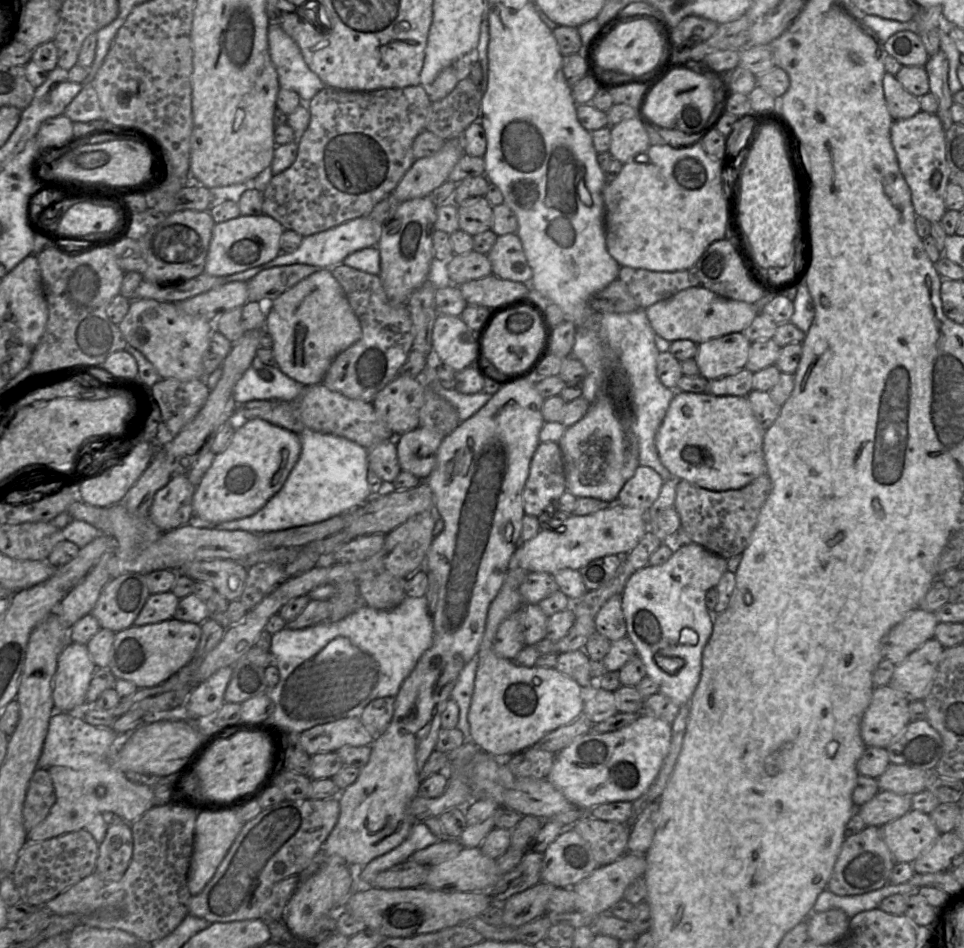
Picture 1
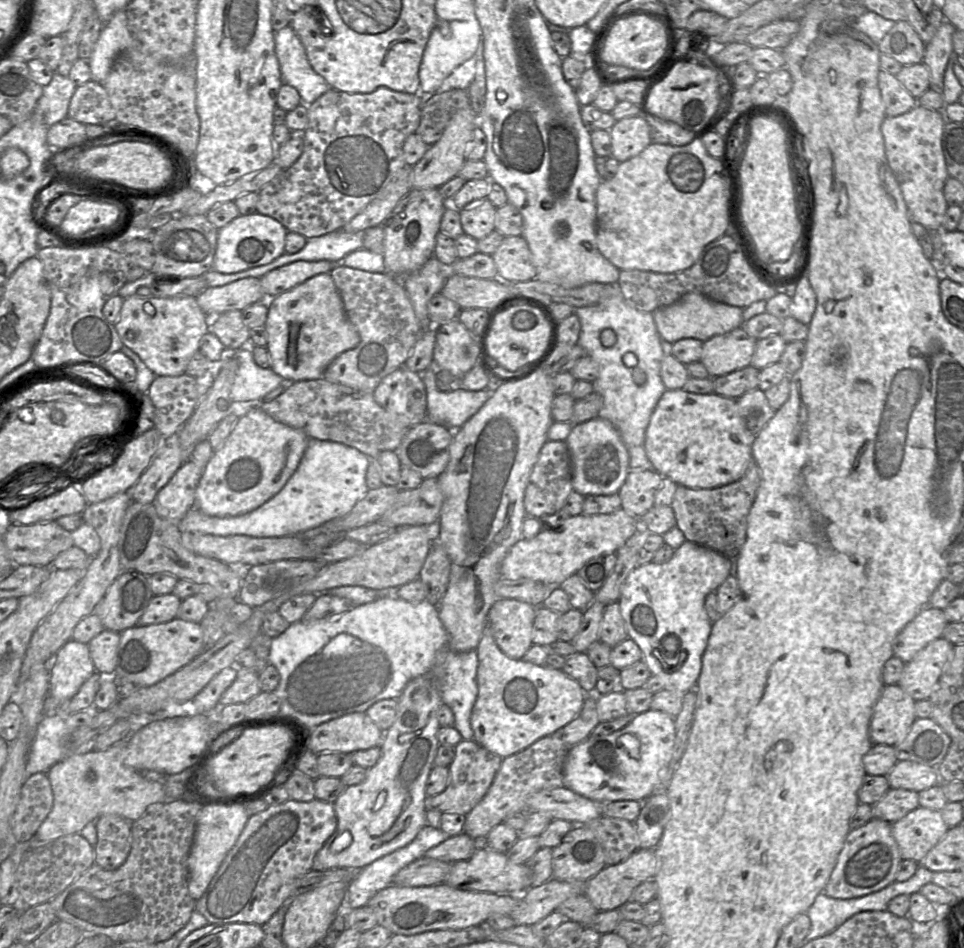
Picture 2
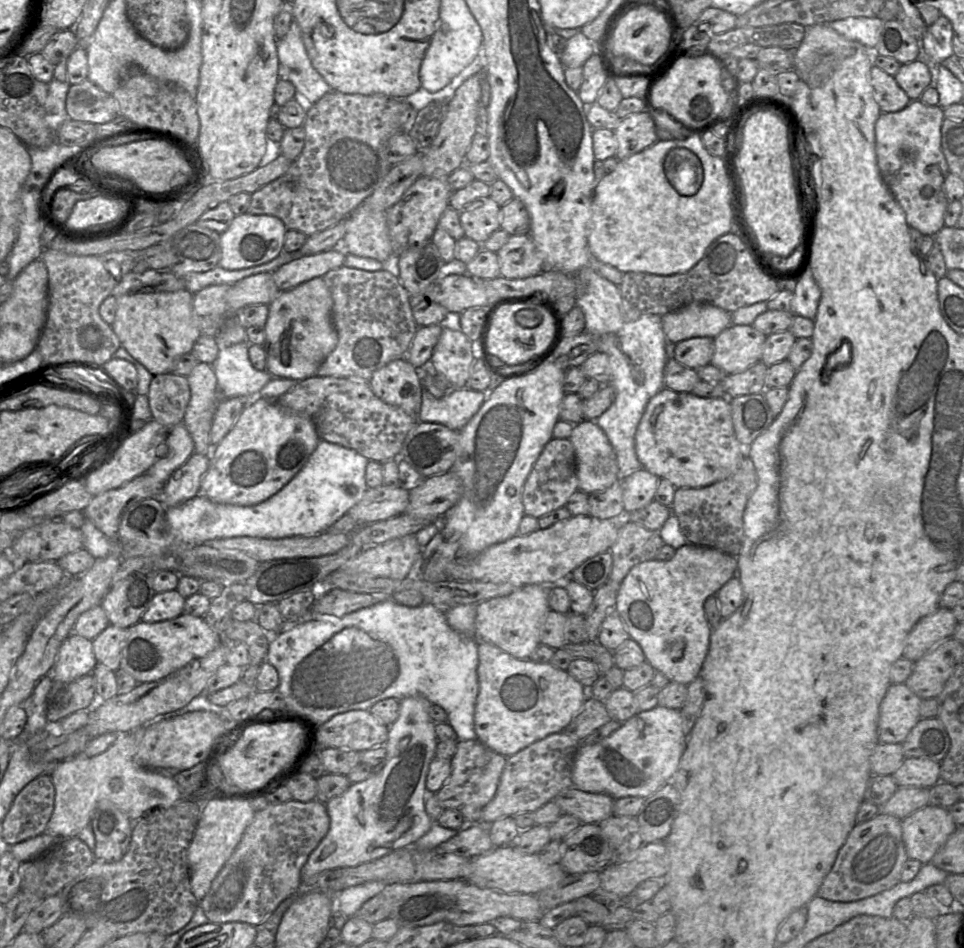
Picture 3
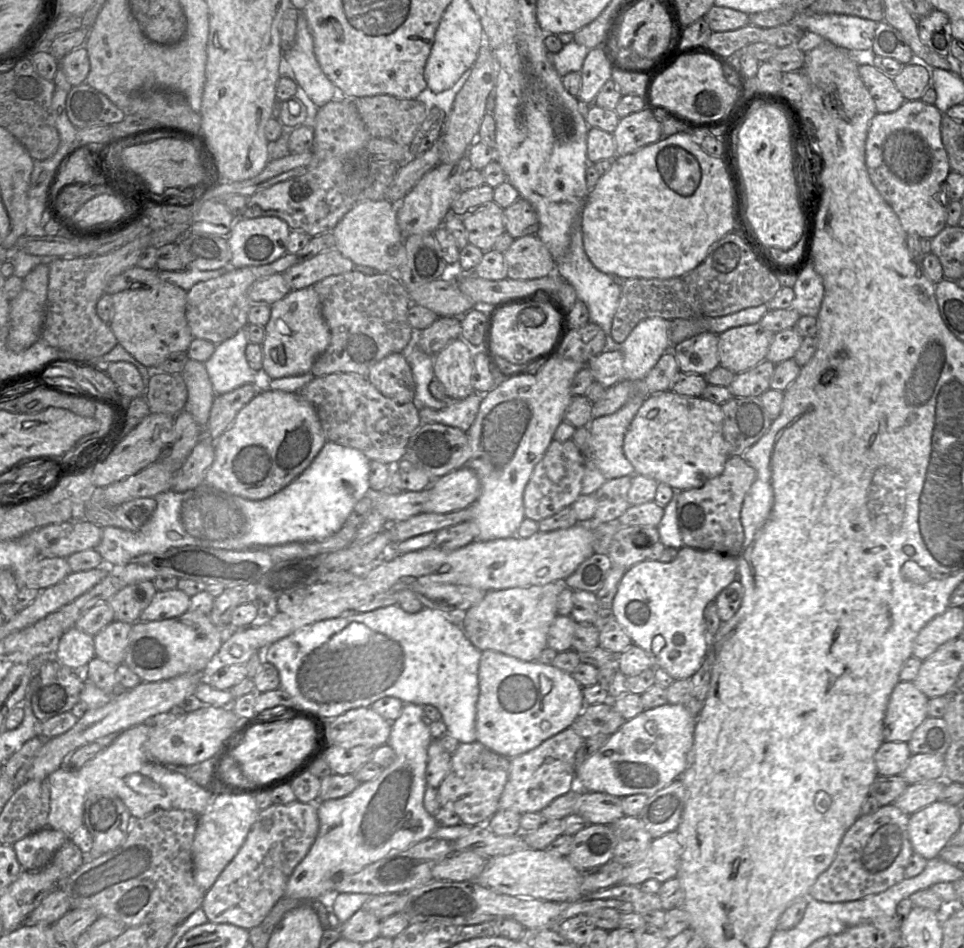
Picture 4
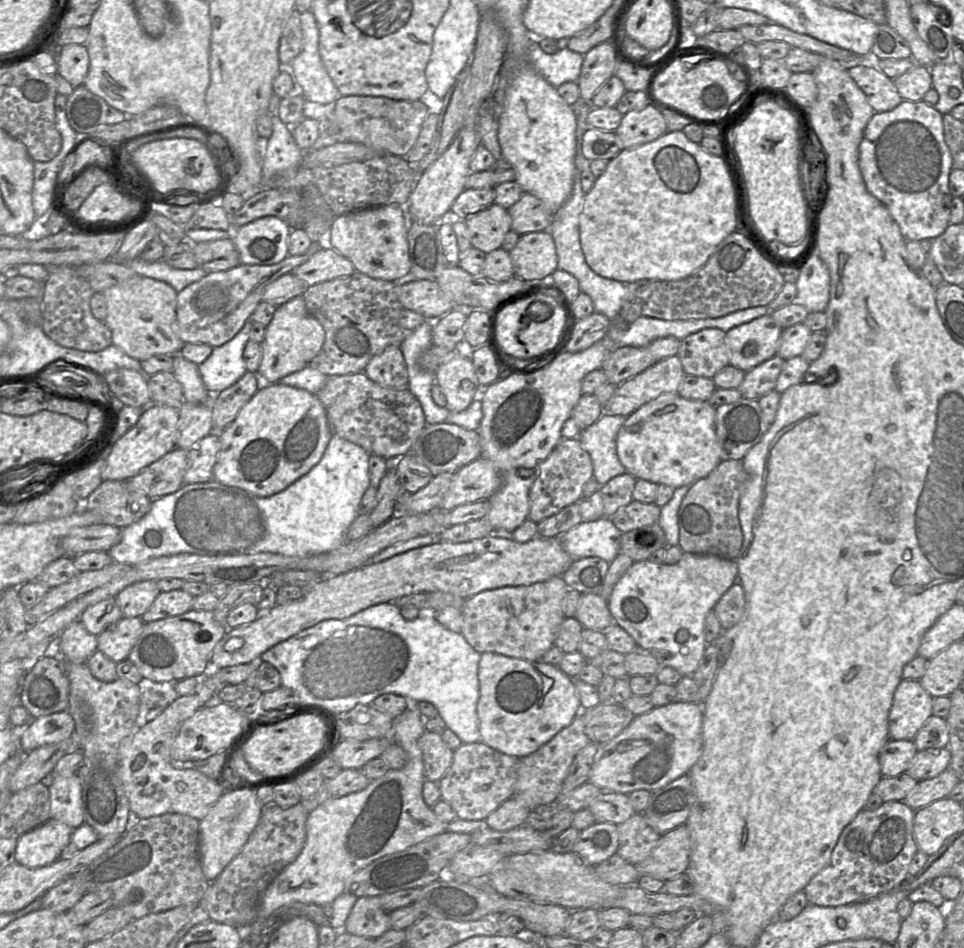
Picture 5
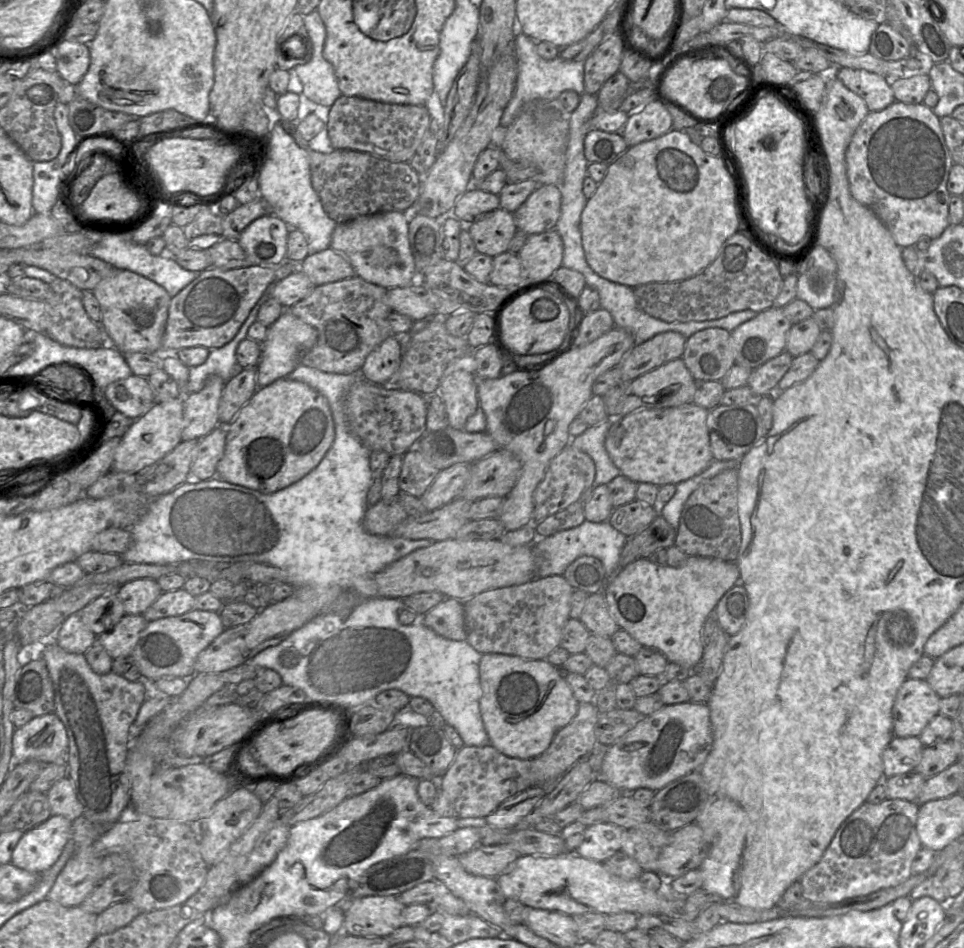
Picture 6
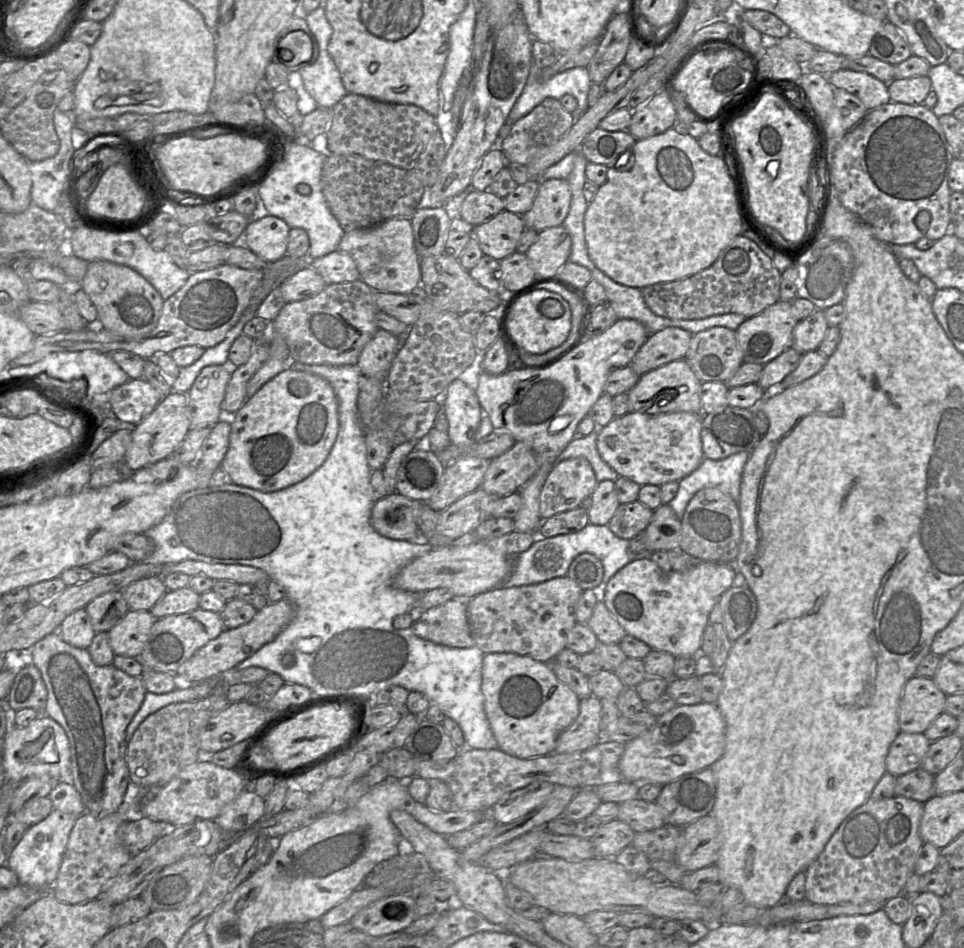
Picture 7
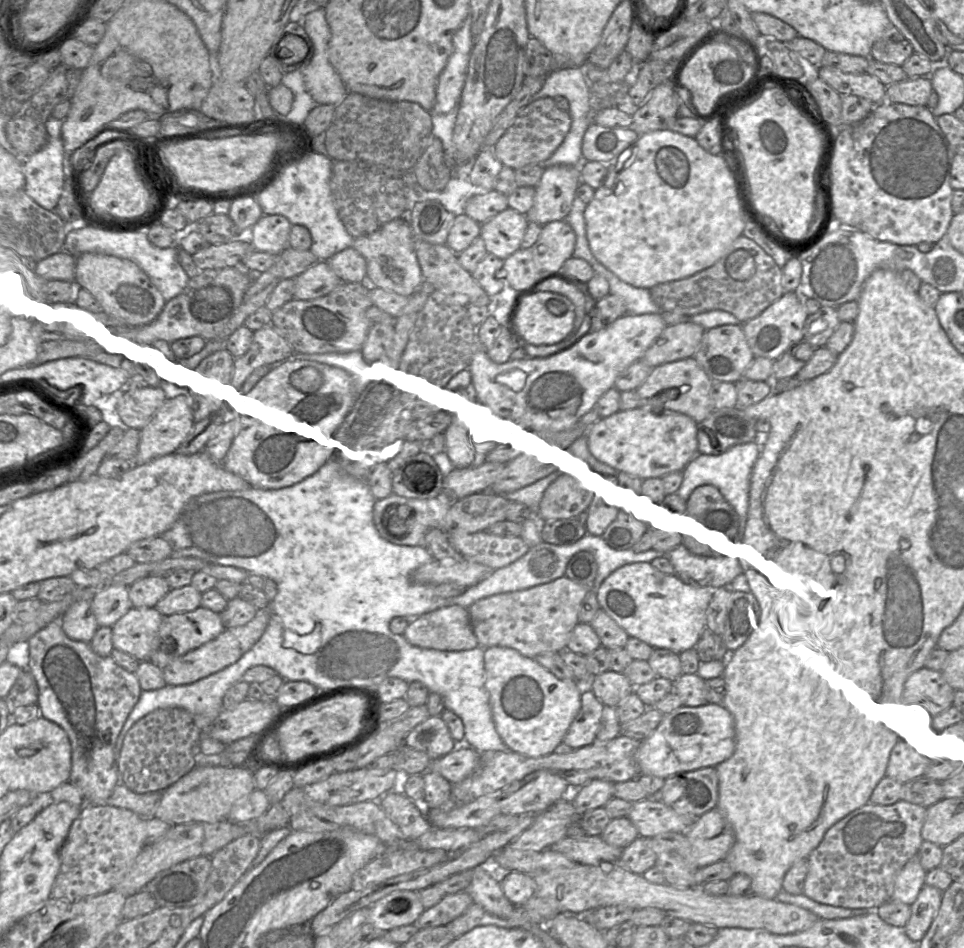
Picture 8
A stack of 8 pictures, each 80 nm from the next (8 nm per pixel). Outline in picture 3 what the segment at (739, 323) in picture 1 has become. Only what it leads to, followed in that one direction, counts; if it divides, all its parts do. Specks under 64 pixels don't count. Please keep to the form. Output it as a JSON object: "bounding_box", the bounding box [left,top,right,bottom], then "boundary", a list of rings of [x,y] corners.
{"bounding_box":[661,302,731,343],"boundary":[[[693,302],[661,316],[666,340],[678,343],[693,337],[715,338],[728,328],[731,313],[717,306]]]}

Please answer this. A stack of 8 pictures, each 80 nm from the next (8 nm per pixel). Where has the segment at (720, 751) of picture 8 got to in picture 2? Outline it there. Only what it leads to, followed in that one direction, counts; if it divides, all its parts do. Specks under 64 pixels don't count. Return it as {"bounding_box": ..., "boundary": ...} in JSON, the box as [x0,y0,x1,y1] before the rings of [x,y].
{"bounding_box":[564,709,675,803],"boundary":[[[649,709],[634,715],[624,728],[606,736],[589,736],[569,749],[564,786],[599,803],[620,800],[642,803],[658,786],[660,772],[670,766],[675,736],[675,717],[668,713]]]}

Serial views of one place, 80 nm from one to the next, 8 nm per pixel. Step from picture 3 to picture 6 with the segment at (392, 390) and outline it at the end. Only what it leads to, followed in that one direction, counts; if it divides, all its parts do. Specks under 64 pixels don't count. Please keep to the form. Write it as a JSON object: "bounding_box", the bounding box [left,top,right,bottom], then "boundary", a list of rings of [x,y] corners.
{"bounding_box":[360,336,401,385],"boundary":[[[397,336],[386,338],[366,357],[360,369],[367,381],[384,385],[396,373],[401,362],[401,346]]]}

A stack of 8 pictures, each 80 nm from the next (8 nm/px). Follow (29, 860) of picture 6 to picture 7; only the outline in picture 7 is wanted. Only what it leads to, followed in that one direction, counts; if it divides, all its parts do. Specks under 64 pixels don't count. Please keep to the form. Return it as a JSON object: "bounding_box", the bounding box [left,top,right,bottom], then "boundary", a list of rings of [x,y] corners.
{"bounding_box":[6,809,77,889],"boundary":[[[53,809],[42,821],[30,826],[21,840],[8,853],[6,866],[18,877],[19,884],[37,889],[51,888],[57,878],[62,857],[67,846],[69,834],[77,819],[71,813]]]}

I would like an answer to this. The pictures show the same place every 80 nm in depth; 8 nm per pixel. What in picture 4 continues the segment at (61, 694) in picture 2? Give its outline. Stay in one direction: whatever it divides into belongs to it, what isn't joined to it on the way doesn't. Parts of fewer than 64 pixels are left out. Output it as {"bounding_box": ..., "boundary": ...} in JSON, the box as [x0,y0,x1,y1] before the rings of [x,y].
{"bounding_box":[55,626,94,671],"boundary":[[[73,626],[60,637],[55,659],[63,666],[82,671],[94,657],[94,636]]]}

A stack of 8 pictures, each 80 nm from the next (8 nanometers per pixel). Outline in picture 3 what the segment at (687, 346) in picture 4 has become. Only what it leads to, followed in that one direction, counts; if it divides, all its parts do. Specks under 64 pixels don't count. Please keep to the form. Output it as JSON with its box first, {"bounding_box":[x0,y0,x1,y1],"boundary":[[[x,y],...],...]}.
{"bounding_box":[674,337,714,369],"boundary":[[[693,337],[676,344],[674,358],[681,364],[697,369],[711,363],[714,354],[714,338]]]}

